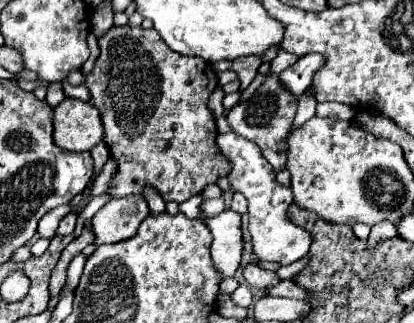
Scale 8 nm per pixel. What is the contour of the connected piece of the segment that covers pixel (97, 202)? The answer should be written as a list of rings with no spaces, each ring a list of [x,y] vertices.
[[[103,193],[91,199],[89,204],[83,209],[77,219],[76,227],[74,230],[74,234],[76,235],[76,237],[79,237],[82,234],[85,221],[90,221],[92,217],[96,214],[96,212],[110,199],[111,196],[109,193]]]

